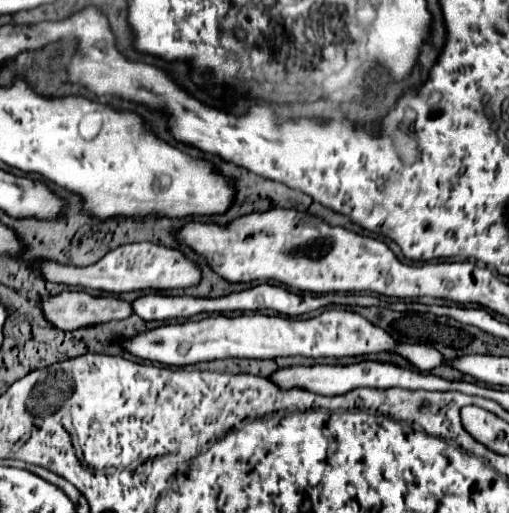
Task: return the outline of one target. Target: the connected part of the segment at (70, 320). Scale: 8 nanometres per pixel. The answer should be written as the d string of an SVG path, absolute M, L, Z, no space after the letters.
M63 291L53 297L39 299L45 321L61 331L75 331L113 319L127 319L133 315L131 303L117 297L93 297L85 291Z

